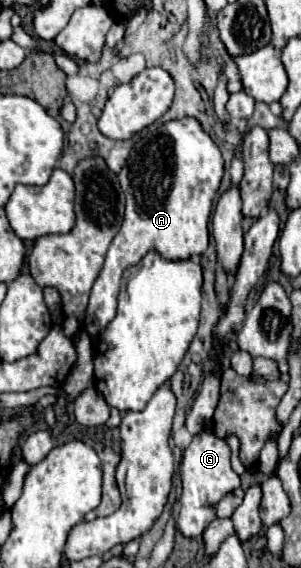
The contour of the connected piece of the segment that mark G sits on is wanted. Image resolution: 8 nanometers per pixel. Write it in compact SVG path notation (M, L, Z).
M202 432L196 434L192 444L184 450L184 460L182 460L182 498L180 498L180 516L176 520L178 530L186 538L198 538L204 528L216 518L216 504L232 490L240 486L238 474L230 466L230 448L224 438L214 436L212 432Z

